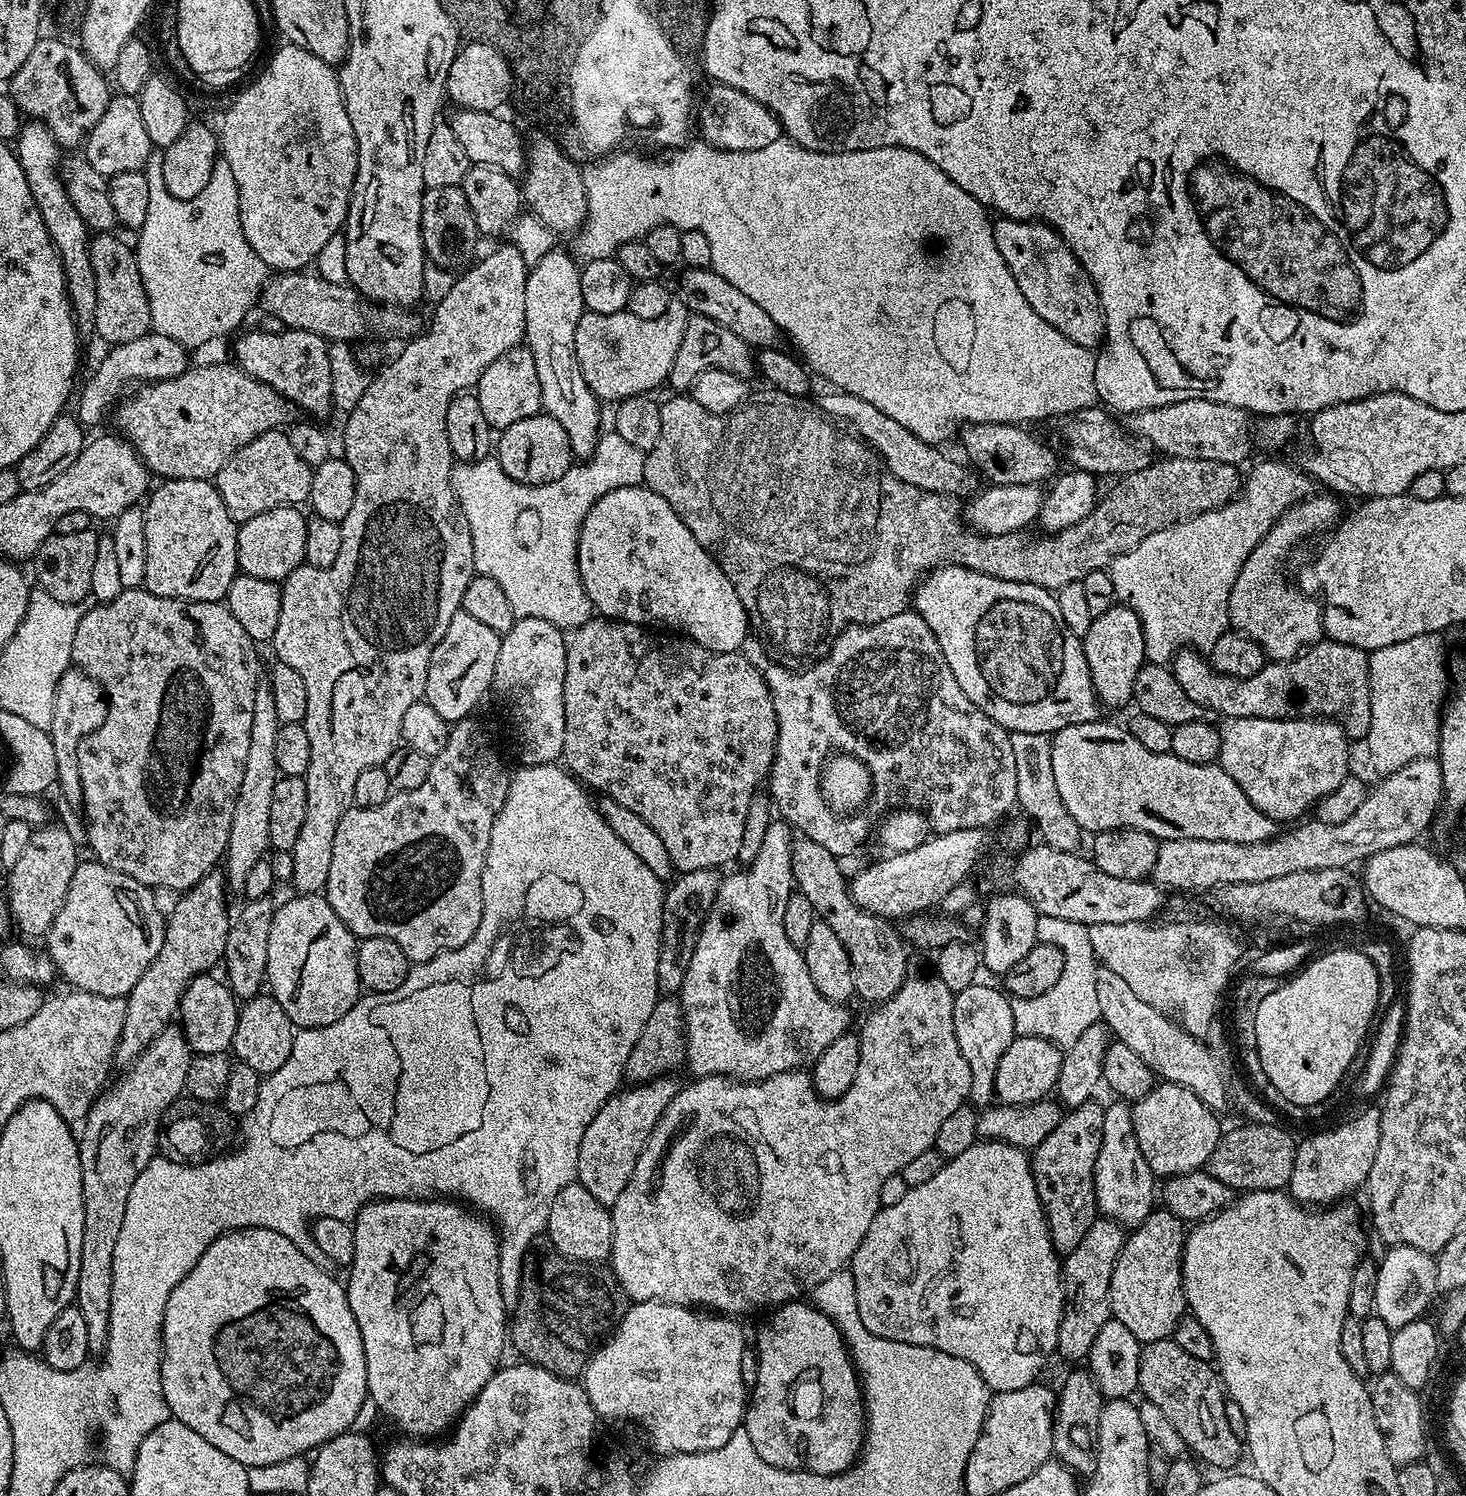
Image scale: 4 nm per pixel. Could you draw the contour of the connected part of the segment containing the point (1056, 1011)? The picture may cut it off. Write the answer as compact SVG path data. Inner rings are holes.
M1037 915L1036 939L1041 944L1058 946L1064 955L1062 974L1058 982L1046 994L1030 1001L1030 1006L1016 1006L1013 1010L1016 1036L1046 1038L1052 1044L1067 1048L1082 1038L1084 1031L1100 1020L1098 990L1094 990L1098 961L1094 946L1090 946L1088 925L1066 922L1066 918L1050 918Z

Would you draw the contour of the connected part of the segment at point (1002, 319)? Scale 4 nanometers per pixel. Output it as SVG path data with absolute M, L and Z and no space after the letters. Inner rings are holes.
M787 138L770 142L770 146L751 148L750 150L742 150L741 152L724 152L721 148L715 148L710 143L699 143L689 142L675 149L671 154L665 155L668 156L665 160L651 160L650 157L639 156L636 152L624 152L625 150L620 150L615 154L609 155L607 158L597 159L600 160L597 164L592 164L589 168L585 167L583 169L584 185L586 186L586 194L588 195L588 218L584 221L584 227L580 229L575 240L577 239L576 248L584 255L583 259L585 261L612 256L623 244L631 240L641 239L647 232L654 230L654 226L672 224L675 228L681 230L702 230L702 234L710 242L711 268L718 274L722 274L722 278L726 278L726 282L730 282L730 286L738 286L738 290L742 290L742 294L748 295L753 302L758 302L758 306L762 306L762 310L766 310L766 314L770 314L770 318L778 325L781 333L787 339L789 336L796 343L797 349L795 348L795 351L799 353L803 363L815 375L817 372L822 379L829 380L832 383L829 385L833 389L849 392L858 398L866 398L866 402L878 406L878 410L882 410L882 414L890 414L890 418L894 418L894 422L900 423L901 426L906 426L906 430L910 430L910 434L922 438L927 444L943 445L943 440L952 432L952 423L960 424L959 426L967 426L970 424L1023 425L1025 422L1028 422L1024 420L1048 420L1051 416L1053 418L1059 418L1065 416L1068 412L1077 412L1083 408L1090 408L1097 403L1096 387L1094 386L1096 356L1094 355L1093 349L1078 346L1078 342L1070 342L1070 338L1066 338L1066 334L1054 330L1054 326L1050 326L1050 322L1046 322L1046 318L1038 318L1038 314L1034 314L1034 306L1030 306L1030 302L1026 302L1022 290L1018 290L1018 282L1014 282L1014 274L1010 274L1010 266L1006 266L1006 258L1002 258L1002 254L998 254L998 246L994 242L994 230L992 229L993 221L991 219L988 220L988 216L990 217L989 209L978 203L970 194L966 194L966 190L962 190L962 186L958 186L946 174L942 174L942 170L938 170L938 166L934 166L934 162L930 162L930 158L926 158L914 150L906 150L905 148L819 152L818 150L806 150L806 146L796 144L793 140Z

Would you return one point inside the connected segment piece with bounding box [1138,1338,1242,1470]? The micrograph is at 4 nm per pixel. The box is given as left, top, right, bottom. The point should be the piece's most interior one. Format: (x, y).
(1190, 1393)

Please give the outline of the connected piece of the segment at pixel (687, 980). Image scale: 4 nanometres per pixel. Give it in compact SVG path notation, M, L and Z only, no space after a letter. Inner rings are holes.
M772 823L766 830L766 838L762 838L762 848L758 850L758 856L754 858L754 862L740 870L744 872L736 872L733 876L728 877L725 875L721 879L716 900L704 917L703 927L697 934L696 944L693 946L693 956L690 958L678 993L680 1009L684 1012L684 1031L687 1041L686 1068L693 1072L691 1074L693 1077L722 1076L733 1082L759 1082L774 1074L804 1070L815 1064L817 1058L822 1054L822 1050L826 1050L826 1046L830 1046L830 1042L834 1042L834 1038L849 1031L848 1012L844 1009L847 1007L820 993L818 986L814 986L814 982L810 978L810 970L806 970L803 951L795 948L790 942L790 938L786 938L786 926L782 922L782 914L786 914L786 902L794 894L792 867L790 866L793 839L793 829L787 823Z

